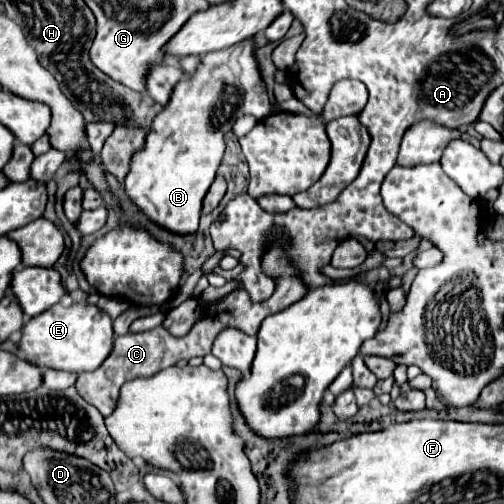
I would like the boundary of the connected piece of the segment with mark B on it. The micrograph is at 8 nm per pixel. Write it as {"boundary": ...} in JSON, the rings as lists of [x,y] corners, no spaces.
{"boundary":[[[247,38],[237,46],[201,56],[193,78],[177,84],[169,106],[163,106],[153,120],[143,148],[133,154],[125,192],[159,226],[177,234],[195,232],[199,228],[201,202],[225,154],[225,134],[239,116],[269,116],[271,102],[255,50],[255,40]]]}

